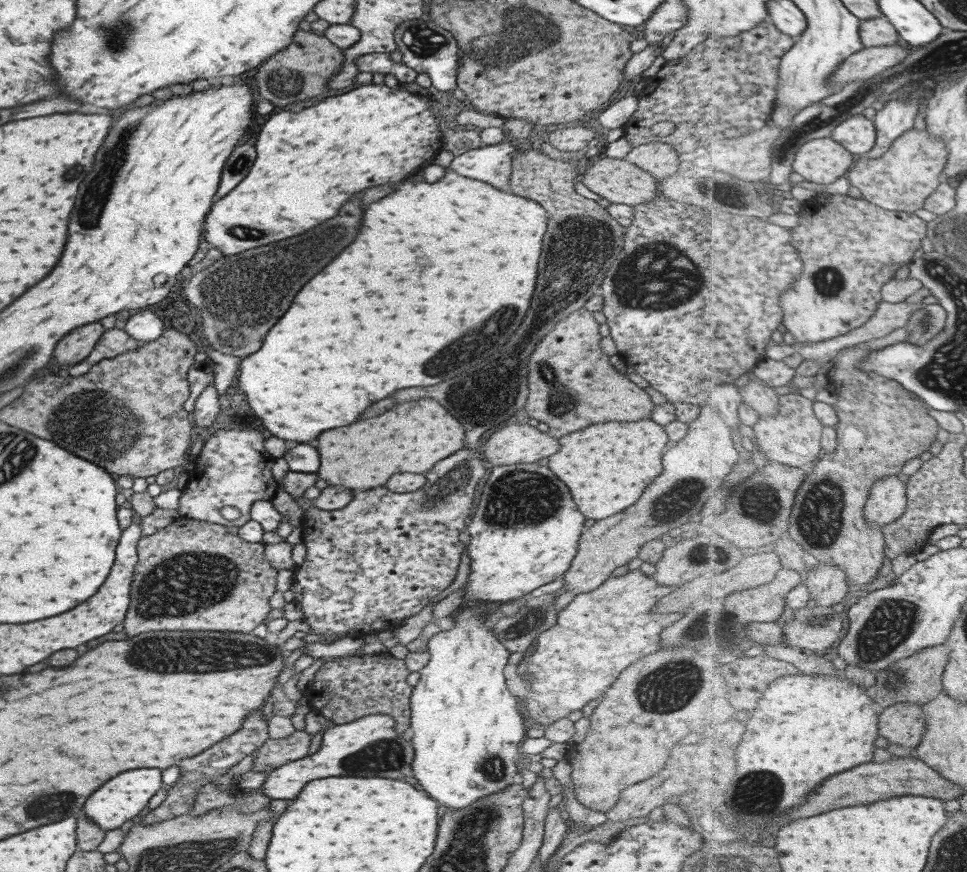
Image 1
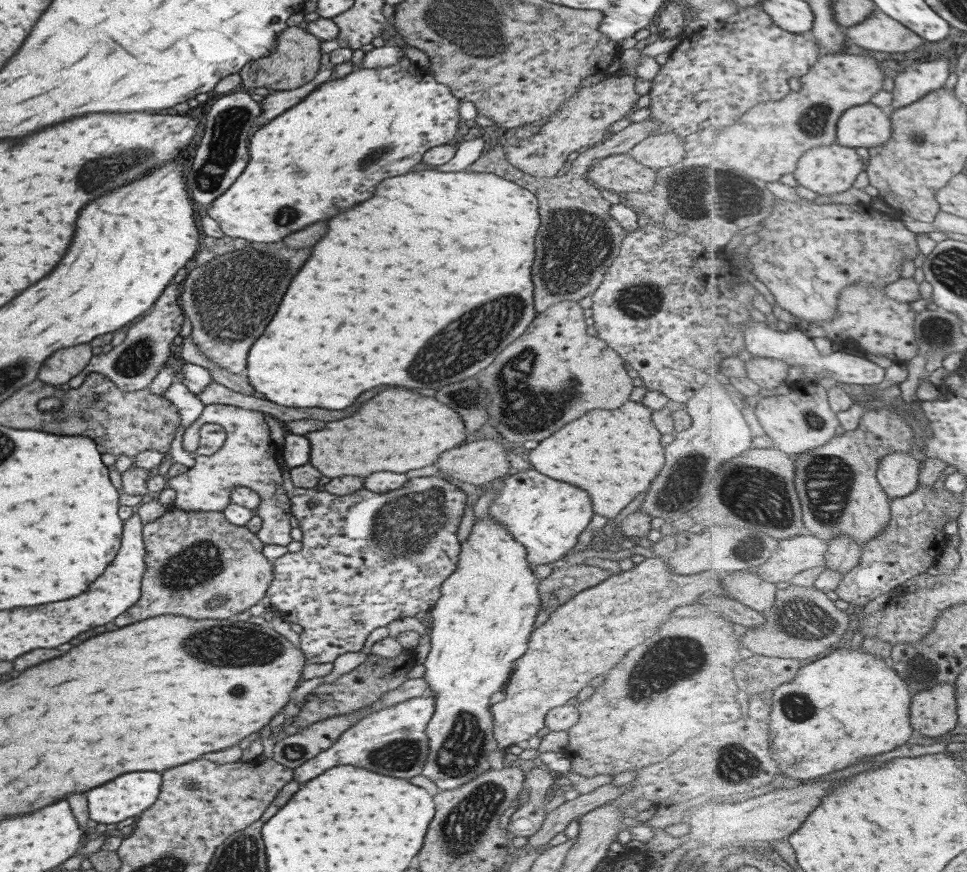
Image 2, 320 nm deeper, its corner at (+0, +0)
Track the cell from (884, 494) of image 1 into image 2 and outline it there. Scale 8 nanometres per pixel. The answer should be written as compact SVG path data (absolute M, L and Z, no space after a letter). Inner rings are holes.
M895 451L882 458L878 470L879 484L887 491L891 498L912 495L920 487L921 464L917 458L911 456L911 451Z

